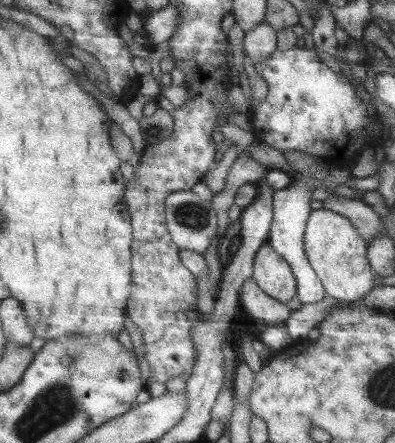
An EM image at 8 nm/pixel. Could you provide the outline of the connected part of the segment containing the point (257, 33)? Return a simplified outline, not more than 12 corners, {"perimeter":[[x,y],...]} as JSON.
{"perimeter":[[259,22],[242,45],[252,64],[276,49],[276,31]]}

